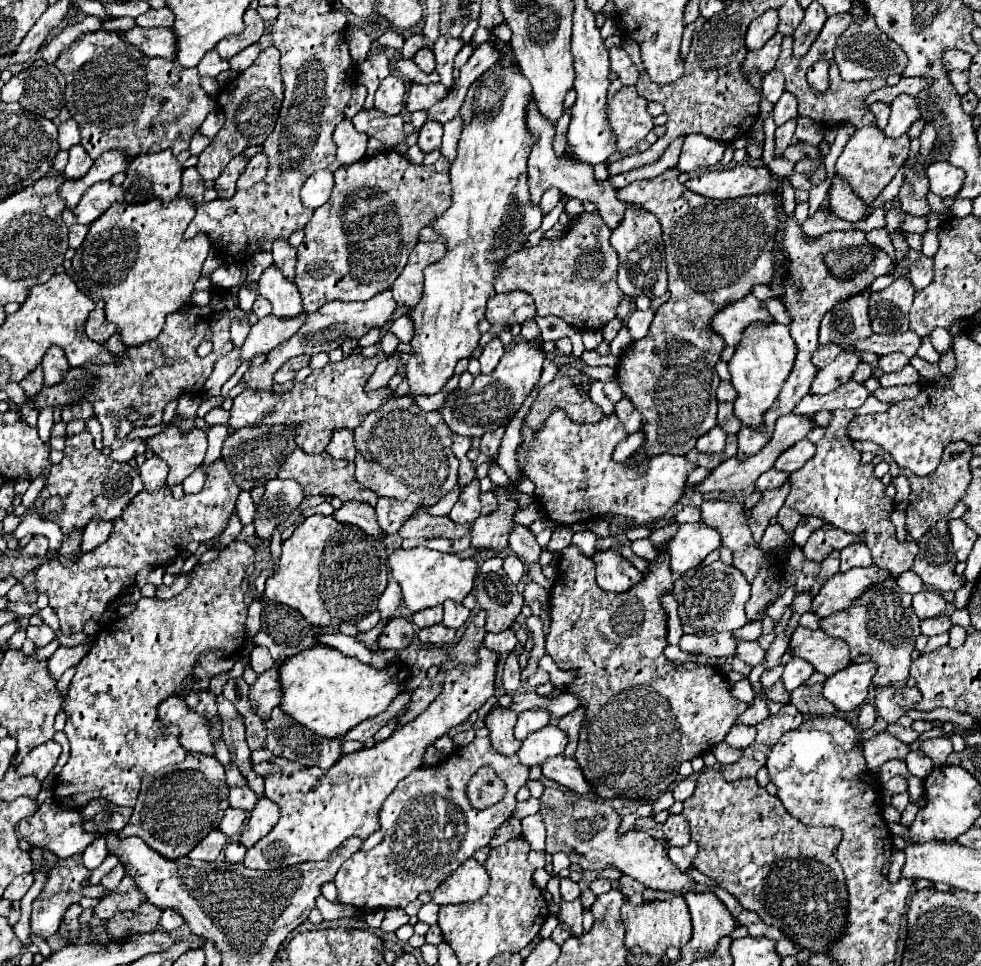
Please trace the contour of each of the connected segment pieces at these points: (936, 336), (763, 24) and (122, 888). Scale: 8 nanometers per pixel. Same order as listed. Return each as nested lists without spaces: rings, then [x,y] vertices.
[[[935,328],[929,335],[931,343],[938,352],[946,352],[952,346],[952,336],[945,328]]]
[[[770,10],[766,14],[760,14],[758,20],[752,20],[746,32],[746,48],[756,50],[762,48],[774,34],[778,32],[778,12]]]
[[[124,876],[116,890],[110,890],[106,896],[102,896],[98,900],[98,904],[92,908],[94,910],[94,916],[92,918],[106,920],[114,912],[118,912],[118,910],[136,910],[140,902],[146,902],[144,896],[136,892],[134,880],[128,878],[128,876]]]

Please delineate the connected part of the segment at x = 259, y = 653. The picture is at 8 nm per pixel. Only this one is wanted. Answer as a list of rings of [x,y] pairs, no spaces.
[[[256,646],[250,652],[250,664],[252,664],[252,668],[254,668],[256,674],[262,674],[262,672],[266,672],[266,670],[270,670],[270,668],[276,666],[276,662],[272,660],[268,648],[264,648],[264,646]]]

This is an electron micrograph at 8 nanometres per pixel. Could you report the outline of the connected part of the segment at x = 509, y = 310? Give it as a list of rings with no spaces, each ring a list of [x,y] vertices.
[[[508,292],[496,294],[488,302],[486,320],[490,324],[524,324],[524,320],[534,320],[534,300],[528,292]]]

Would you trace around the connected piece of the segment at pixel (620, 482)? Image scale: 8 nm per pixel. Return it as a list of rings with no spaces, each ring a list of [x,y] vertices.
[[[556,410],[546,418],[546,422],[542,422],[540,430],[534,430],[522,422],[522,442],[516,448],[516,460],[522,474],[526,474],[536,484],[534,494],[548,520],[554,524],[572,526],[586,524],[588,520],[608,520],[616,524],[616,518],[628,518],[632,522],[626,526],[646,526],[660,520],[674,506],[674,502],[684,494],[688,474],[696,466],[690,464],[684,456],[670,454],[648,456],[646,464],[640,462],[640,454],[630,454],[624,464],[614,462],[614,448],[626,438],[628,434],[622,430],[622,422],[618,422],[616,414],[602,416],[602,420],[596,424],[578,424],[562,410]]]

